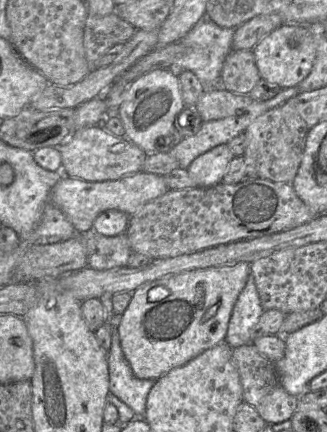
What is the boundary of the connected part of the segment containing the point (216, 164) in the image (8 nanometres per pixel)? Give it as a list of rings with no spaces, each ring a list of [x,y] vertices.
[[[228,144],[219,145],[197,157],[188,168],[196,187],[209,188],[220,184],[234,158]]]

